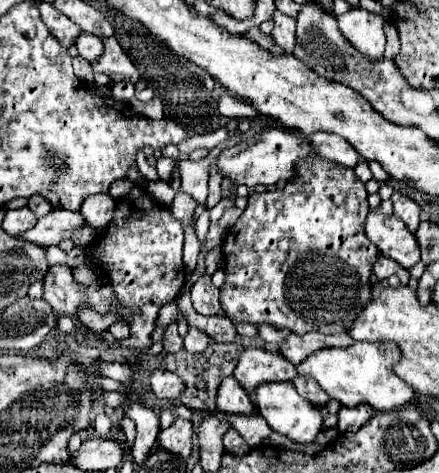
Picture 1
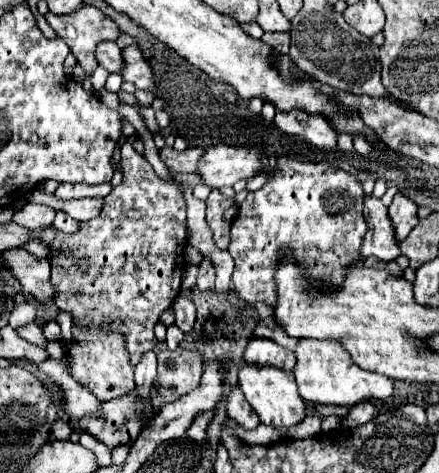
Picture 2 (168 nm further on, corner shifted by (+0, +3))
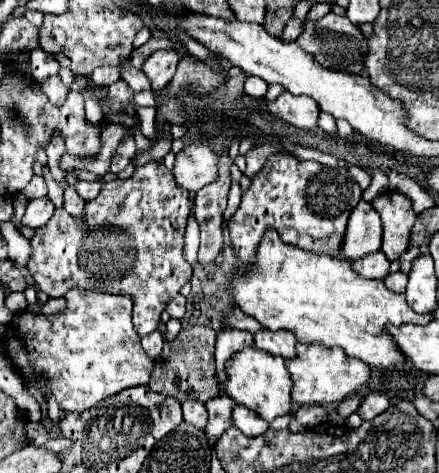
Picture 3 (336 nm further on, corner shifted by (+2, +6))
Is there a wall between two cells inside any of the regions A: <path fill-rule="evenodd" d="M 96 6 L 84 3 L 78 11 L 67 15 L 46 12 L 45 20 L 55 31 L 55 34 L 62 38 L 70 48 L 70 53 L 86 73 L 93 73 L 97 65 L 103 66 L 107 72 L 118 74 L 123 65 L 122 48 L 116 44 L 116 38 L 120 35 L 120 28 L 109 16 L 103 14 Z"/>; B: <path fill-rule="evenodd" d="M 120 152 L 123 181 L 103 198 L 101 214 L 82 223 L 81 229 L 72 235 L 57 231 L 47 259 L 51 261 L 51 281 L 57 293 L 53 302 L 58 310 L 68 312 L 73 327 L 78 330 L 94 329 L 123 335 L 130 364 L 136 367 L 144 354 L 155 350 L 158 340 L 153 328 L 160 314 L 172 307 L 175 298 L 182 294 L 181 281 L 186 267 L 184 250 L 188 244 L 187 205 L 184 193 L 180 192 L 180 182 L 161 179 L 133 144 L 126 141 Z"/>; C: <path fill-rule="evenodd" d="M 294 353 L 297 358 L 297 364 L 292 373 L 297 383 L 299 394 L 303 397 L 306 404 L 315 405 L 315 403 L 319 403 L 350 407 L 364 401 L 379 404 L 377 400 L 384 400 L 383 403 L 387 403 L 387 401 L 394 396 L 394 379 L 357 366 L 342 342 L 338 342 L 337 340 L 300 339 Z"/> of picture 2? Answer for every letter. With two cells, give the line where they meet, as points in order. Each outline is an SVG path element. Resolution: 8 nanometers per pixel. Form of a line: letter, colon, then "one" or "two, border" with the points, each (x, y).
A: two, border (115, 41), (103, 39), (95, 46), (94, 56), (98, 64)
B: one
C: one

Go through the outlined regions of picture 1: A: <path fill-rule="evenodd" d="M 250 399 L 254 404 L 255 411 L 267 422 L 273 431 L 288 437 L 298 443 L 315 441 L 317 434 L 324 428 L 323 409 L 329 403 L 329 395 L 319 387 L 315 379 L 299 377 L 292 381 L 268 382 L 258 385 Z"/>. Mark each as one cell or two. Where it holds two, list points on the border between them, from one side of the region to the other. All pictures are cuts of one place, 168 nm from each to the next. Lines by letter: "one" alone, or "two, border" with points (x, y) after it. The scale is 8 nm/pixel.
A: two, border (292, 381), (299, 393), (315, 406), (322, 409)

